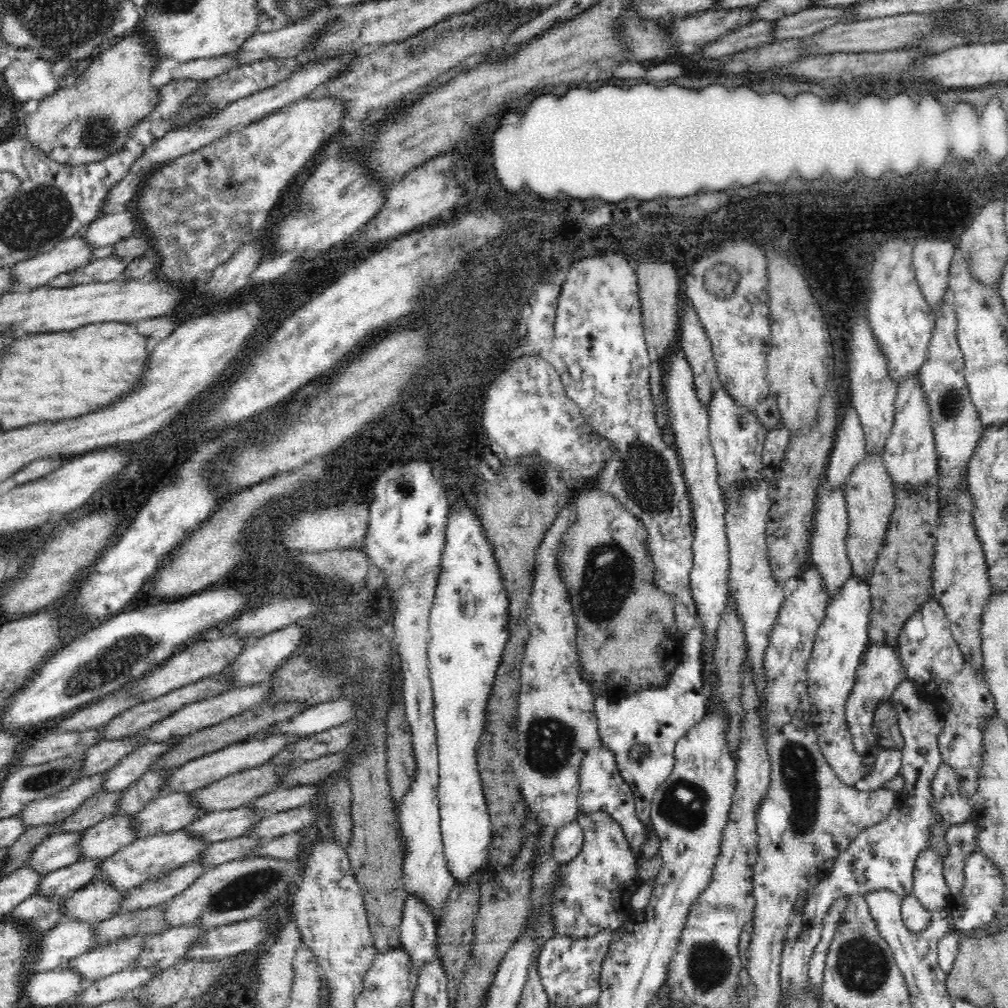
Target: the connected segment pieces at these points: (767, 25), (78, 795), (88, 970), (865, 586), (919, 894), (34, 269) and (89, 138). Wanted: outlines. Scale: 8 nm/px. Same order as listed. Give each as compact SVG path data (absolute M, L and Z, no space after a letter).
M759 20L748 24L748 26L738 26L736 29L729 30L715 41L705 44L698 48L698 53L706 59L719 59L725 55L736 54L748 48L760 48L761 44L777 42L771 37L772 29L776 28L775 21Z
M102 773L80 778L74 784L62 788L46 798L32 800L19 812L23 825L27 828L53 824L72 816L74 811L91 796L101 792L105 776Z
M136 934L136 936L128 936L128 938L120 938L115 944L99 946L95 951L88 952L74 960L68 962L68 966L63 966L64 970L72 969L76 975L80 975L87 983L99 980L101 977L122 972L132 966L132 962L142 954L144 950L144 939L146 934Z
M852 575L831 598L825 612L827 616L817 630L812 654L807 662L811 716L821 752L830 768L840 781L854 787L857 780L868 777L874 768L864 765L860 754L856 753L846 718L847 698L856 678L859 656L869 643L871 592L868 581Z
M930 849L919 852L913 868L912 895L930 912L949 906L950 889L943 875L944 858Z
M77 234L59 242L50 252L15 262L8 269L16 287L35 289L47 285L63 272L70 272L88 264L95 248L96 246L89 246Z
M135 34L128 36L125 39L120 39L115 45L112 45L110 50L101 52L95 57L92 64L90 64L87 70L83 72L84 82L76 78L76 82L69 88L66 88L65 90L59 89L54 94L51 94L48 97L48 100L44 99L43 101L40 101L37 109L30 115L30 120L26 120L25 123L22 123L23 132L34 146L38 147L42 152L45 152L48 155L48 158L51 158L56 162L78 166L78 164L100 162L101 160L104 160L107 156L113 155L116 151L126 148L125 144L130 139L129 133L132 132L132 126L136 126L138 122L142 122L142 120L147 117L147 114L150 114L158 104L159 90L150 85L150 77L160 60L161 56L158 56L158 52L154 51L152 43L149 42L145 34Z

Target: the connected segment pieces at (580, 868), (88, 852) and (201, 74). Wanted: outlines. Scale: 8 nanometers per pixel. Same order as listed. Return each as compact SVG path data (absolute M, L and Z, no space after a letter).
M580 811L577 814L577 820L579 825L583 828L584 831L584 842L581 848L581 851L569 862L563 863L560 869L560 881L555 885L553 890L553 902L554 908L552 908L552 915L554 915L554 932L560 933L562 935L571 936L574 939L591 937L593 934L596 934L600 929L608 928L612 930L616 930L622 926L622 923L626 922L628 918L632 915L631 908L631 896L639 889L641 885L641 880L638 879L638 867L636 866L636 862L640 859L638 858L635 849L630 846L628 839L625 837L624 831L620 826L620 823L616 821L616 819L612 818L612 815L609 815L604 811L596 811L595 813L584 813Z
M134 814L110 816L81 832L79 855L81 860L106 858L137 838L133 830Z
M226 56L196 58L196 60L180 63L179 66L172 68L172 81L211 79L239 66L244 65L240 65L236 59L228 59Z

